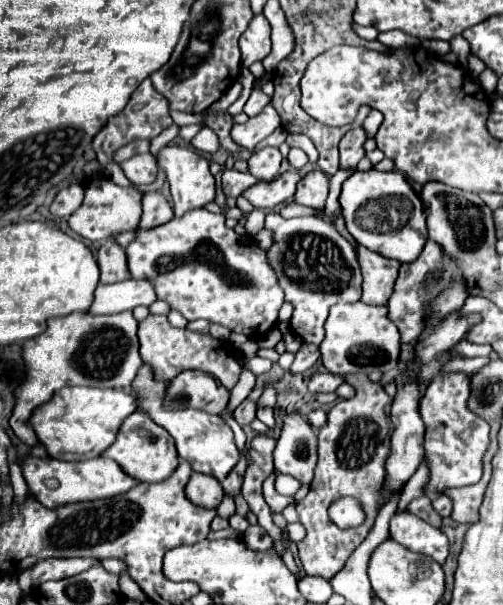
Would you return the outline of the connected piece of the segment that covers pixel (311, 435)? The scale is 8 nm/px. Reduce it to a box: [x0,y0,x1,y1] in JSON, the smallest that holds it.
[275,415,317,485]

